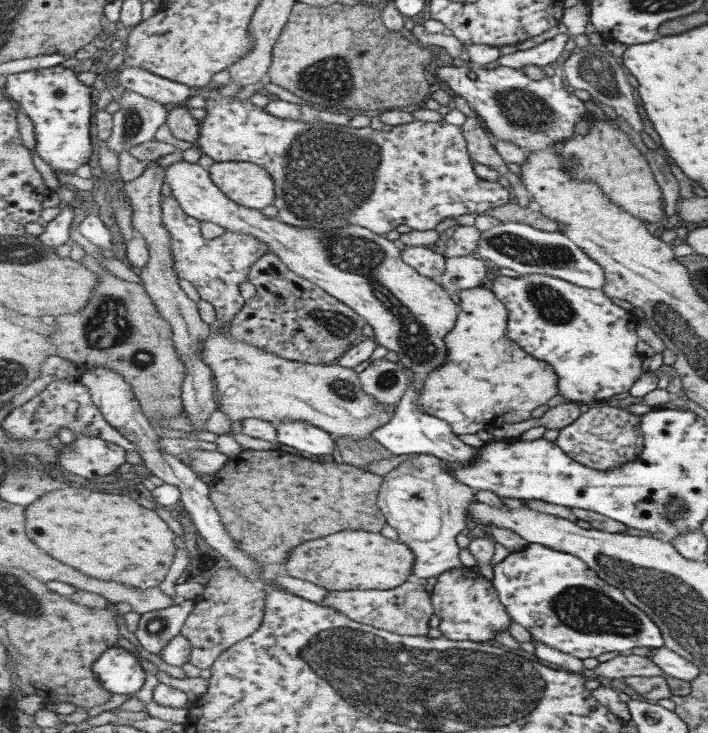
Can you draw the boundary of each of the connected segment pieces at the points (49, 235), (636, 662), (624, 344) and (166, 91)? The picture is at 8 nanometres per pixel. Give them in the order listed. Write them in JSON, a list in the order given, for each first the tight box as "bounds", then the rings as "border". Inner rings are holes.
[{"bounds":[39,188,78,249],"border":[[[59,188],[57,192],[60,200],[61,214],[44,225],[44,232],[39,236],[43,244],[55,249],[69,242],[71,222],[73,222],[73,218],[75,218],[78,212],[72,207],[75,194],[71,190]],[[69,202],[71,202],[71,206]]]},{"bounds":[592,656,667,678],"border":[[[621,656],[613,657],[608,661],[599,662],[592,671],[595,675],[604,678],[624,678],[628,676],[663,676],[667,673],[651,657]]]},{"bounds":[491,274,647,404],"border":[[[525,274],[519,275],[519,277],[516,278],[498,275],[493,279],[491,289],[498,297],[500,297],[501,302],[504,302],[508,308],[508,335],[512,337],[517,344],[520,344],[521,347],[525,349],[525,352],[528,352],[531,356],[534,356],[539,360],[553,365],[553,368],[556,369],[557,374],[560,376],[560,394],[565,400],[577,403],[598,404],[600,401],[605,401],[607,398],[615,396],[615,394],[630,392],[637,380],[641,379],[641,376],[647,373],[647,370],[643,368],[643,359],[645,356],[637,352],[637,344],[639,344],[640,340],[639,337],[637,337],[637,323],[639,318],[635,317],[635,314],[632,311],[627,312],[625,308],[613,304],[613,300],[609,300],[609,296],[605,295],[603,290],[585,288],[573,284],[573,282],[563,280],[563,278],[557,278],[547,274]]]},{"bounds":[117,65,195,107],"border":[[[122,65],[117,72],[118,84],[124,90],[137,92],[165,105],[173,103],[177,107],[184,106],[185,101],[195,92],[195,88],[177,81],[167,80],[145,68],[127,68]]]}]

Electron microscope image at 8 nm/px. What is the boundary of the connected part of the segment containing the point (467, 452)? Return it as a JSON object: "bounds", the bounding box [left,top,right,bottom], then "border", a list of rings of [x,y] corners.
{"bounds":[372,370,481,465],"border":[[[406,370],[406,373],[409,375],[409,388],[407,388],[403,400],[399,402],[399,408],[397,408],[389,423],[377,428],[377,431],[373,431],[372,438],[381,442],[395,455],[433,454],[443,458],[445,461],[453,461],[454,463],[461,463],[461,465],[467,465],[475,457],[479,457],[481,448],[473,448],[473,446],[465,444],[461,438],[457,438],[458,434],[455,432],[455,428],[447,421],[417,409],[418,395],[413,390],[411,381],[414,373],[411,370]]]}

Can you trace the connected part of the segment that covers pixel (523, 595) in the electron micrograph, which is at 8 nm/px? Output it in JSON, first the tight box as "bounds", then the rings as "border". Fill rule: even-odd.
{"bounds":[492,543,666,660],"border":[[[530,543],[526,551],[512,553],[505,560],[494,564],[492,580],[514,622],[527,628],[535,641],[547,644],[550,648],[565,654],[587,660],[607,652],[621,654],[633,648],[659,649],[666,646],[660,625],[648,613],[633,604],[621,589],[609,585],[600,578],[581,557],[560,552],[559,549],[549,548],[543,544]]]}

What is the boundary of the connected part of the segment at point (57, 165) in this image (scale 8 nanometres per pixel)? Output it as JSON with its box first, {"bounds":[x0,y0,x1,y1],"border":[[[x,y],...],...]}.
{"bounds":[3,64,93,173],"border":[[[63,64],[51,68],[31,70],[7,76],[3,92],[17,103],[19,109],[31,118],[37,145],[35,150],[51,167],[53,173],[75,173],[93,156],[91,146],[91,116],[93,117],[93,90],[80,80],[78,73]]]}

